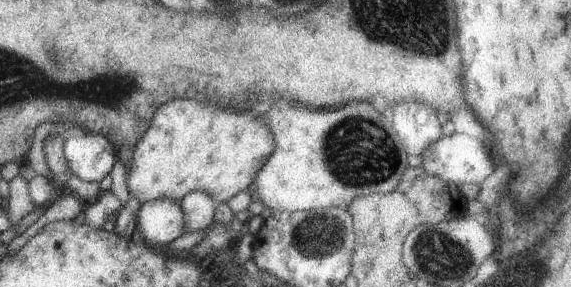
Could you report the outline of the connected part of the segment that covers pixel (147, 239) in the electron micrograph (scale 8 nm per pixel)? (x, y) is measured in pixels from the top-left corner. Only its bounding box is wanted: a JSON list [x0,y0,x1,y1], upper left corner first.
[136,199,184,245]

